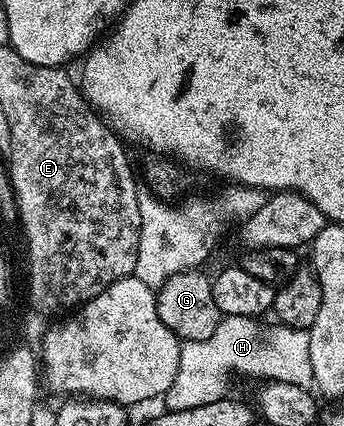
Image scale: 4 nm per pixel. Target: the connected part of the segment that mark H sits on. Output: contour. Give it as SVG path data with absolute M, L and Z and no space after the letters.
M224 315L208 339L184 341L180 346L176 374L162 395L165 406L168 409L189 409L215 401L221 392L220 384L231 373L240 377L262 377L265 382L285 381L311 386L314 345L309 334L289 325L271 323L260 326L258 322L256 317Z

